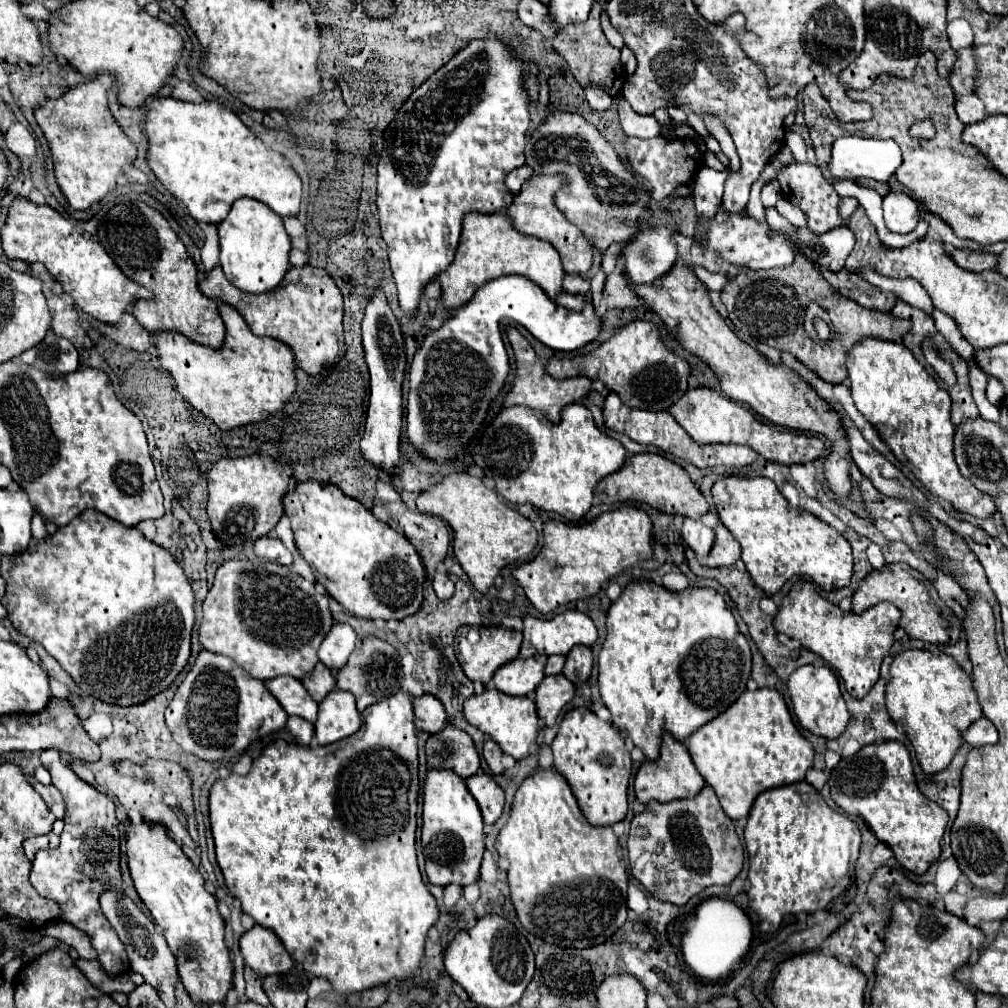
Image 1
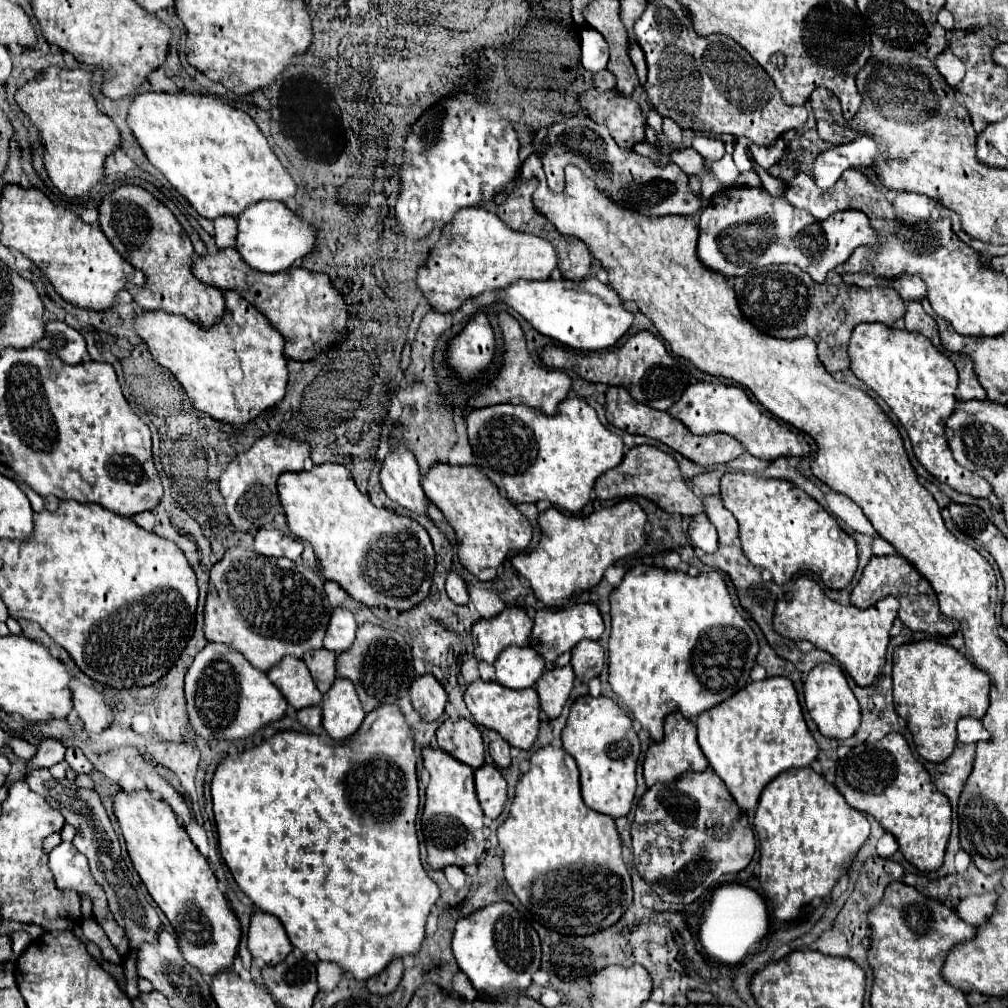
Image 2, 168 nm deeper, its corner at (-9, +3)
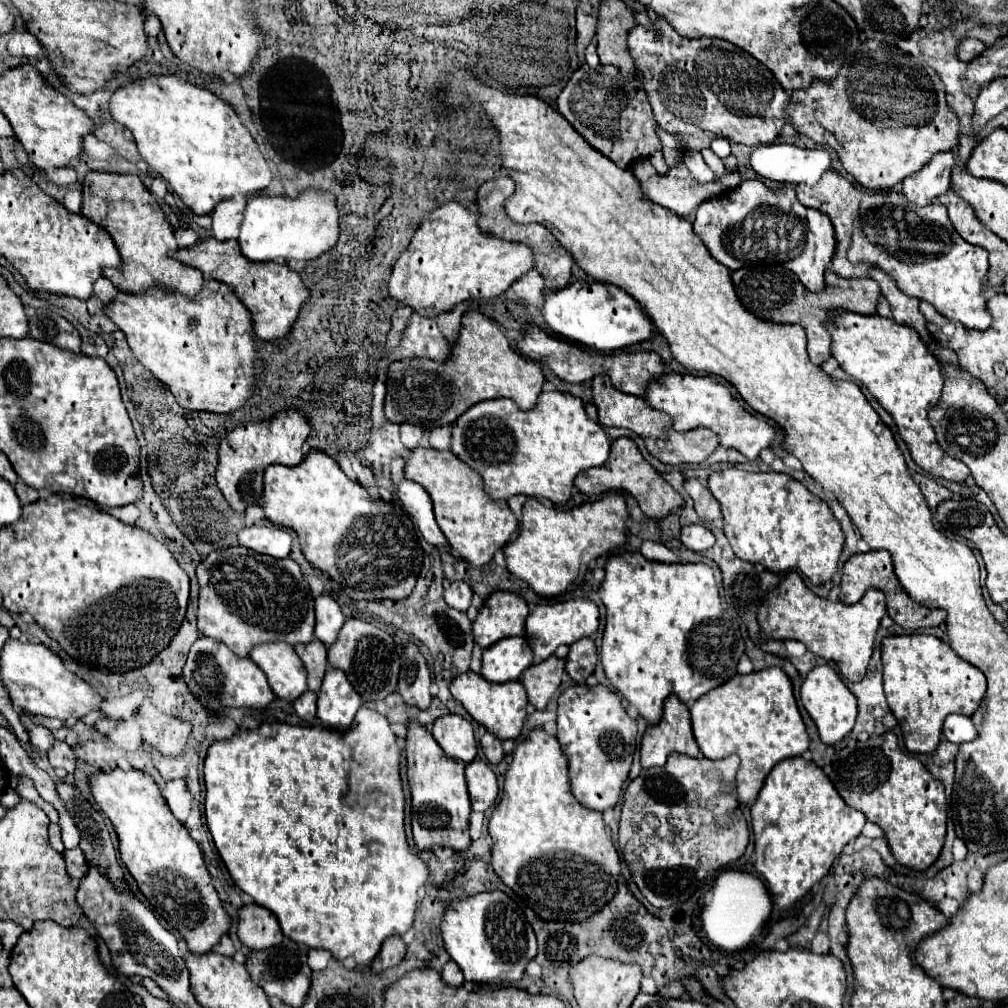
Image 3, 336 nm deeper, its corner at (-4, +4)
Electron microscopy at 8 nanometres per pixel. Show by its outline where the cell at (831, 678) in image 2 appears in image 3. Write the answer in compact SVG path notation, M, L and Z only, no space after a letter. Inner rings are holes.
M816 666L804 680L800 698L808 714L818 726L820 738L824 744L836 744L840 742L850 730L854 728L856 720L856 696L846 688L846 684L840 680L840 676L830 666Z

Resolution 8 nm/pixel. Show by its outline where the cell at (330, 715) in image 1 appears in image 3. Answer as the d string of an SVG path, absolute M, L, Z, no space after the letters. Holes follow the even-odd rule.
M330 668L318 692L318 718L334 730L350 728L356 710L362 706L360 694L352 688L342 670Z

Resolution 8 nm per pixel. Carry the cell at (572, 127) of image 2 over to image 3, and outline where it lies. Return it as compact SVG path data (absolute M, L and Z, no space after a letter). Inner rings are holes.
M648 160L636 162L636 164L632 166L632 172L634 172L634 176L640 180L644 192L646 192L656 204L660 204L660 206L664 206L664 208L668 208L668 210L672 210L672 212L676 212L676 214L680 214L680 216L686 216L690 210L694 210L696 206L700 206L704 200L708 200L708 198L712 198L712 196L716 196L716 194L720 194L720 192L724 192L724 190L736 188L736 186L740 186L740 182L742 182L740 172L734 172L734 174L726 172L720 182L706 182L706 184L702 184L702 182L698 182L698 180L694 180L694 178L690 176L690 172L688 172L688 168L686 168L684 164L678 164L678 166L670 168L670 174L666 174L666 176L658 176L656 170L654 170L654 166L652 166Z

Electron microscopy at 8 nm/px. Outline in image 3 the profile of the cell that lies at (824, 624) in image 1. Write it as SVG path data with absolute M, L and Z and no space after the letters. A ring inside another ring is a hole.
M788 572L782 582L768 594L768 598L762 602L760 610L758 610L758 624L762 628L762 632L768 638L774 640L798 640L802 642L812 654L816 656L824 656L824 660L834 660L834 664L838 666L838 670L842 672L844 678L848 678L850 682L860 682L864 678L868 660L872 656L872 648L874 648L874 636L876 630L880 626L882 616L886 614L886 602L884 602L884 594L880 590L866 590L864 596L860 598L860 602L856 604L842 604L842 602L830 602L824 600L820 596L816 596L810 588L806 588L806 584L802 582L802 578L796 572Z

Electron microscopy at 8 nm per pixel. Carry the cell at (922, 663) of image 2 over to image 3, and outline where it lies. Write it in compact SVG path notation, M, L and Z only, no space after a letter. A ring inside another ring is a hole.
M928 634L886 636L882 640L884 692L894 712L908 752L930 754L942 738L942 722L948 714L972 714L984 698L984 674L962 660L946 642Z

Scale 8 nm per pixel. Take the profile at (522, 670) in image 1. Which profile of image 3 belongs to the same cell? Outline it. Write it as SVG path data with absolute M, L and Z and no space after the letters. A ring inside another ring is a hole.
M520 636L504 638L482 652L480 676L488 682L510 682L518 680L528 666L532 666L532 650L526 640Z

